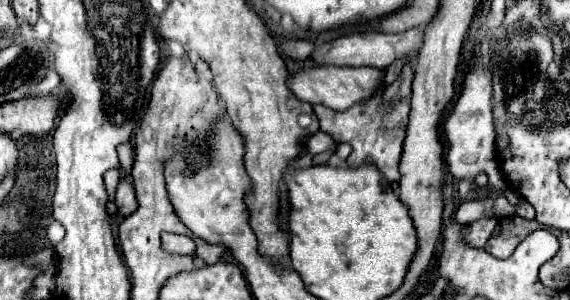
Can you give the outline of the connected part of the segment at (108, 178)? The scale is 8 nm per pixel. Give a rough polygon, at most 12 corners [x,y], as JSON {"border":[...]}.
{"border":[[117,168],[105,172],[105,190],[109,200],[121,180]]}

